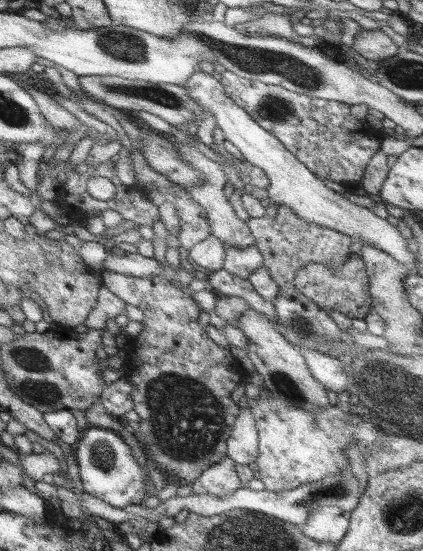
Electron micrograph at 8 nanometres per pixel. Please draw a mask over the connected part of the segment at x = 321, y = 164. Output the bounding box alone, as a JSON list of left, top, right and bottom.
[219,72,381,184]

